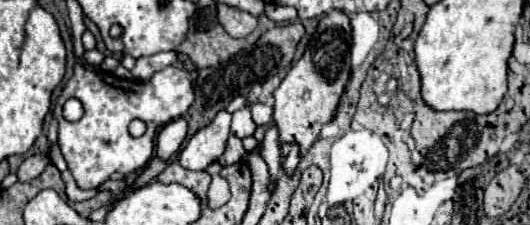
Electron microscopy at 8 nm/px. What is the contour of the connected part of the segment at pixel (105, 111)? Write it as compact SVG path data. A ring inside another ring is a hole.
M75 63L73 77L65 83L61 95L55 101L53 115L59 121L57 143L73 173L79 189L93 189L105 183L113 173L129 175L147 167L153 157L153 141L157 131L187 113L193 105L193 87L189 73L181 65L169 65L157 71L147 83L119 79L107 71L91 71ZM69 97L77 97L83 103L83 117L77 123L69 123L63 115L63 103ZM133 119L145 121L147 129L141 137L129 135L129 123Z

